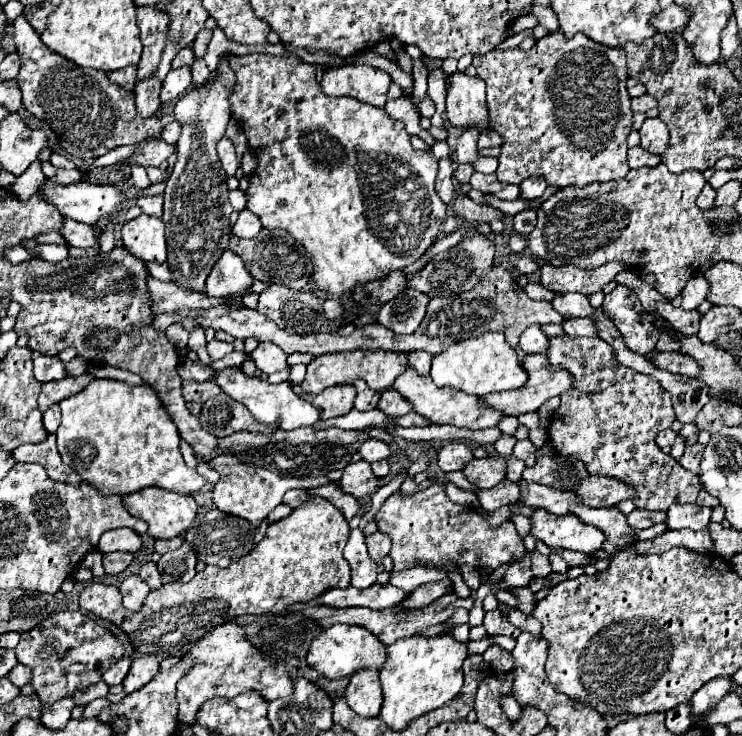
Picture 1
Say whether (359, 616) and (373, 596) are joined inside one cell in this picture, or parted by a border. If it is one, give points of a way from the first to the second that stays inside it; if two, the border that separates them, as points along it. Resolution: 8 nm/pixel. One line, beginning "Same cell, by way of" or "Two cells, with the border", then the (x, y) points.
Two cells, with the border (321, 606), (335, 608), (365, 607), (373, 610), (384, 610), (389, 608), (400, 607)

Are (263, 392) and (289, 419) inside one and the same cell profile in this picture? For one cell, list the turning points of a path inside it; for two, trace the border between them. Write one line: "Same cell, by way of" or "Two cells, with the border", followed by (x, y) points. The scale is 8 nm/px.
Same cell, by way of (280, 401)

